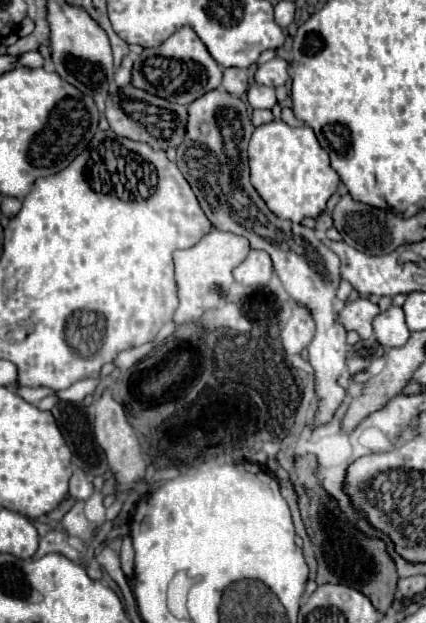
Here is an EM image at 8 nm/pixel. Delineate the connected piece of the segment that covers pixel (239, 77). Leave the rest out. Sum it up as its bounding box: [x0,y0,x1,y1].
[221,69,249,97]

